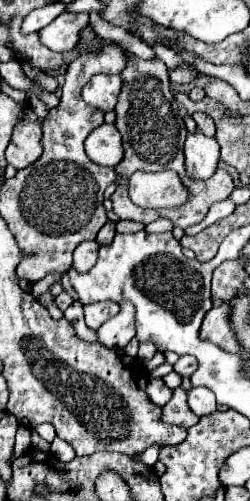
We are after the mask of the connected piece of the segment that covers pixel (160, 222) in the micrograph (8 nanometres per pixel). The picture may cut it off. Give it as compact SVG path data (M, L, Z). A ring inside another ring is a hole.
M159 218L158 220L145 226L145 231L149 233L162 233L172 231L174 225L171 221L165 218Z

